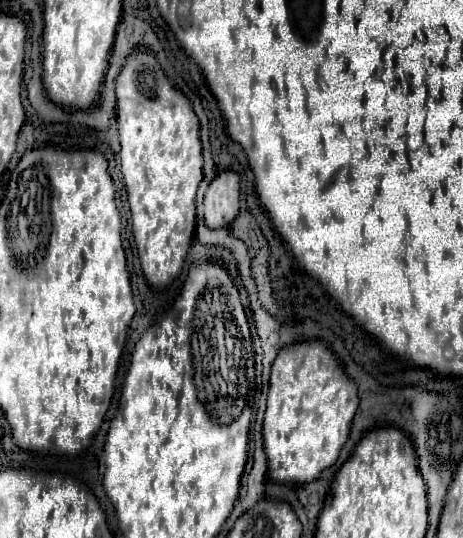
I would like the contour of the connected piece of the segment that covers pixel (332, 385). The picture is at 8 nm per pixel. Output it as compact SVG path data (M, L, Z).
M322 341L284 347L272 363L262 431L268 479L294 485L316 481L324 469L336 463L340 449L348 441L356 409L356 383L344 375L334 353Z

